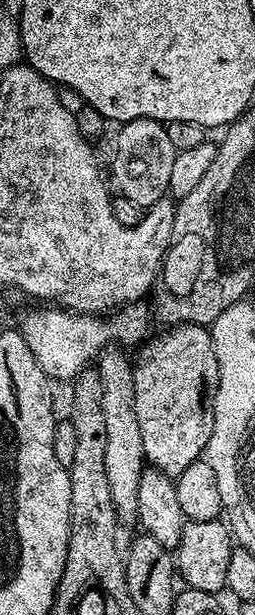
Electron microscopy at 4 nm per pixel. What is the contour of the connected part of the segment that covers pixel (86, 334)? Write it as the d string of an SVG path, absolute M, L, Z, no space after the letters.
M128 302L111 314L73 312L59 306L32 306L21 318L18 330L26 338L26 346L30 346L30 352L38 358L38 366L42 366L49 381L72 382L109 346L136 346L145 339L144 306L140 302Z

